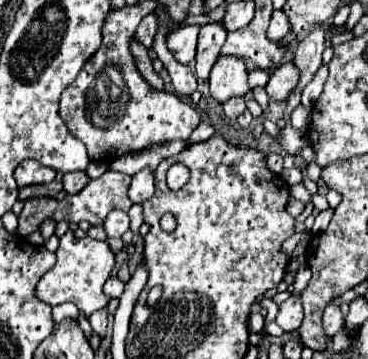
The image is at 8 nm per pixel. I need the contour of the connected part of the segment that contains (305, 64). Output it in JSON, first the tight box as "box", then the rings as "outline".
{"box":[294,28,326,90],"outline":[[[322,28],[312,30],[298,42],[298,48],[294,54],[294,64],[298,66],[302,76],[300,76],[296,90],[302,90],[312,80],[316,70],[320,68],[324,46],[326,46],[326,30],[322,30]]]}

